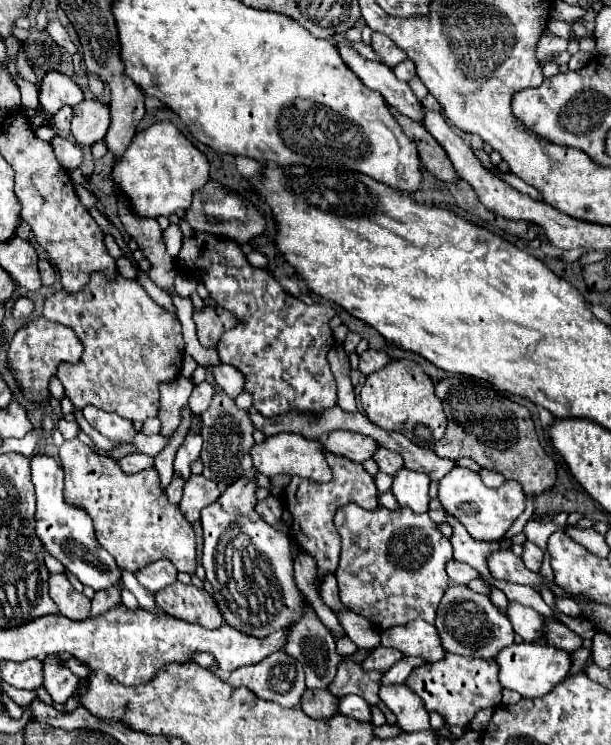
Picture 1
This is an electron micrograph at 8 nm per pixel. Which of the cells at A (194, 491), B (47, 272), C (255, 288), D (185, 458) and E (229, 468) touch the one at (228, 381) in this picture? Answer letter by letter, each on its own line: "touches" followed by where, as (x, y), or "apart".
A: apart
B: apart
C: touches (239, 371)
D: apart
E: touches (227, 394)

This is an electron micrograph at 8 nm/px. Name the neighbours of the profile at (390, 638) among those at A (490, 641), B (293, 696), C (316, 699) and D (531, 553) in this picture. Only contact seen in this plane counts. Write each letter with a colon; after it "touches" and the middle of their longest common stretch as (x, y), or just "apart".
A: touches (440, 638)
B: apart
C: apart
D: apart

